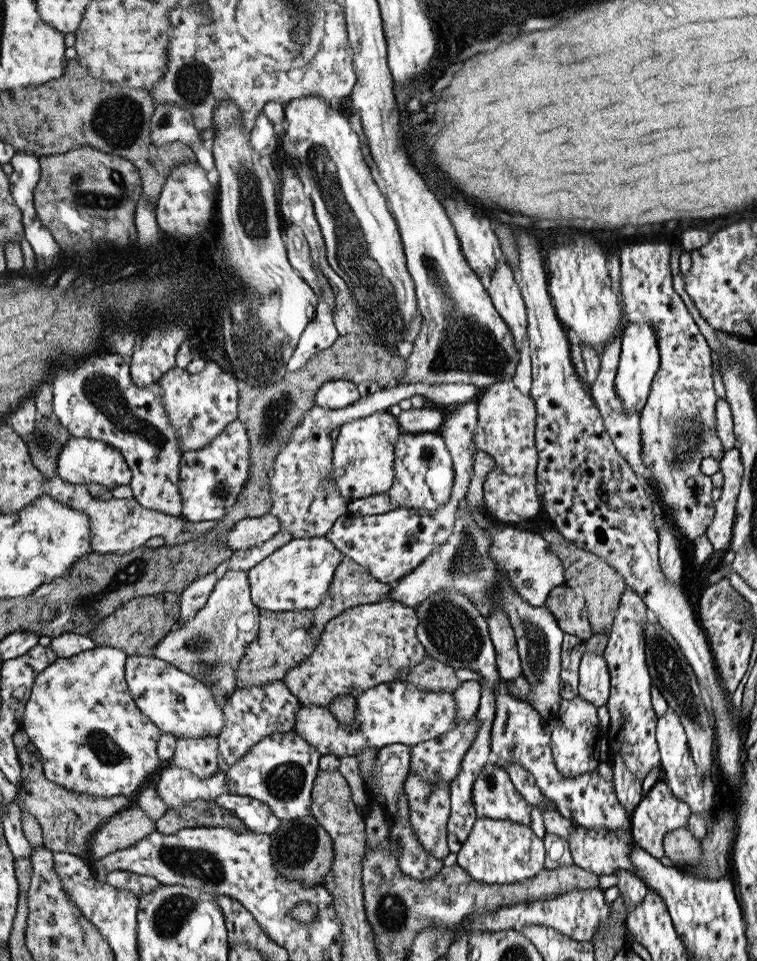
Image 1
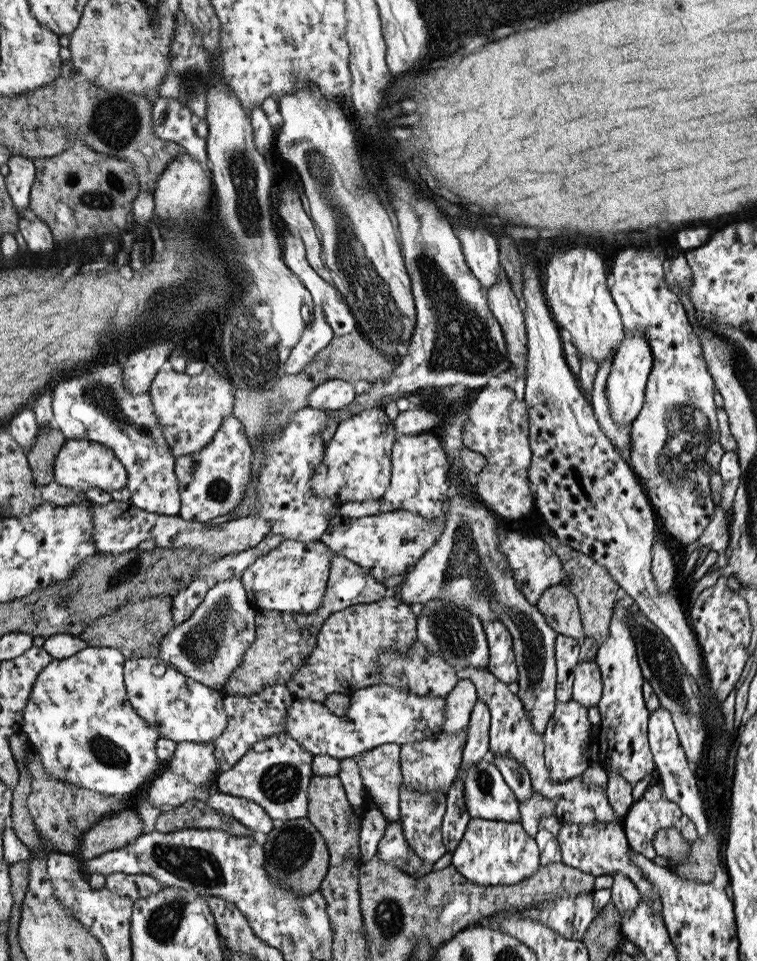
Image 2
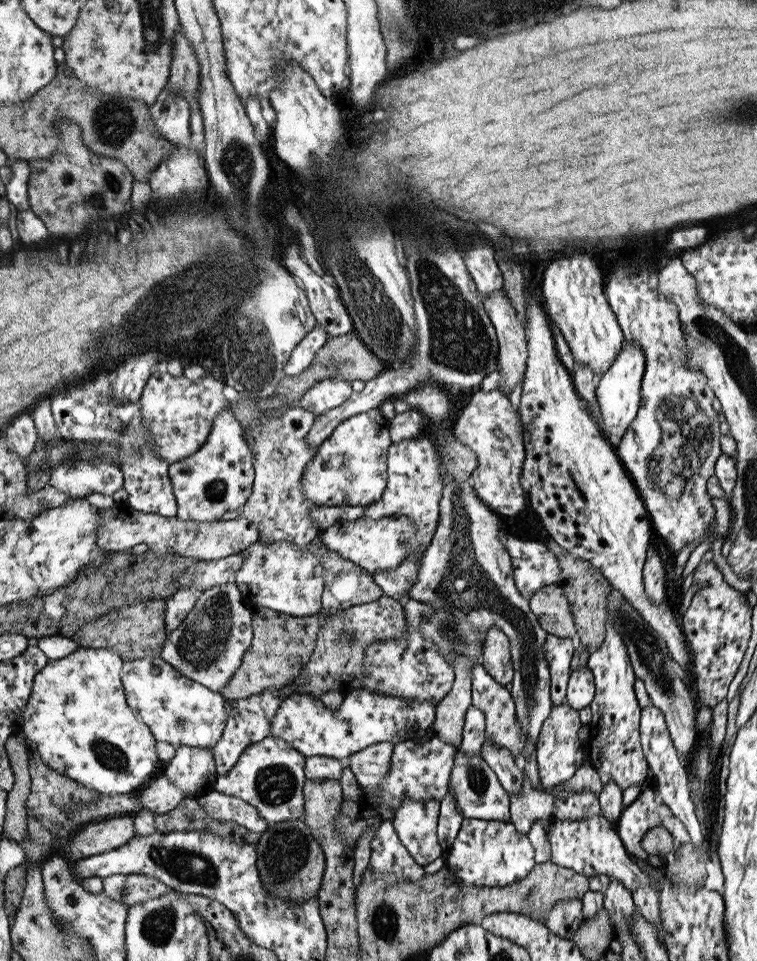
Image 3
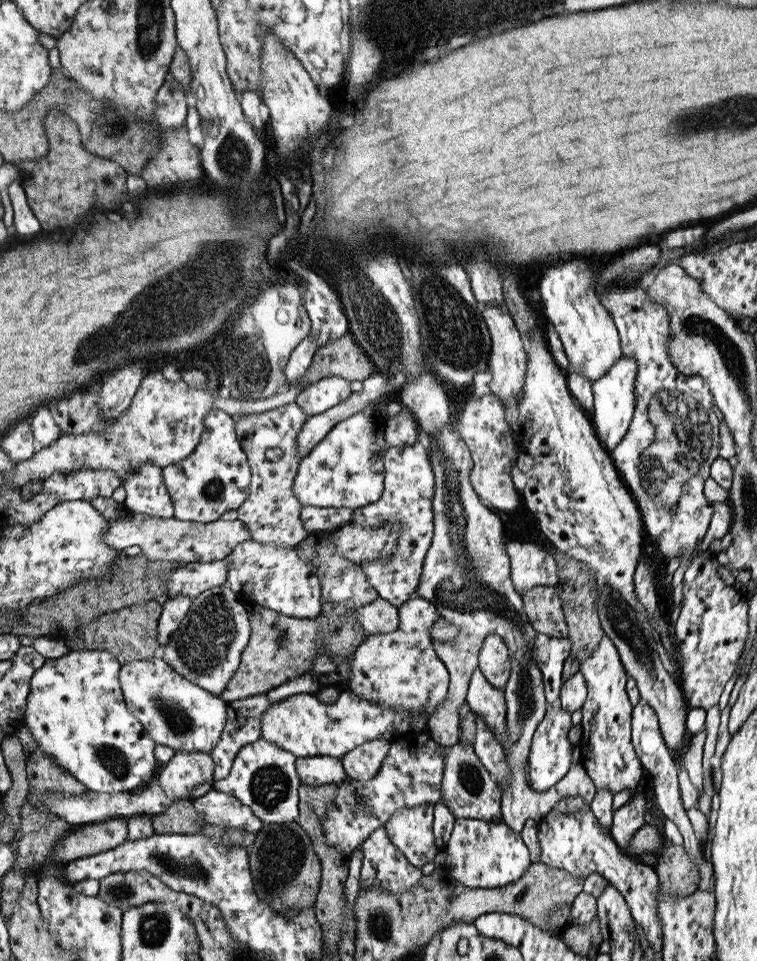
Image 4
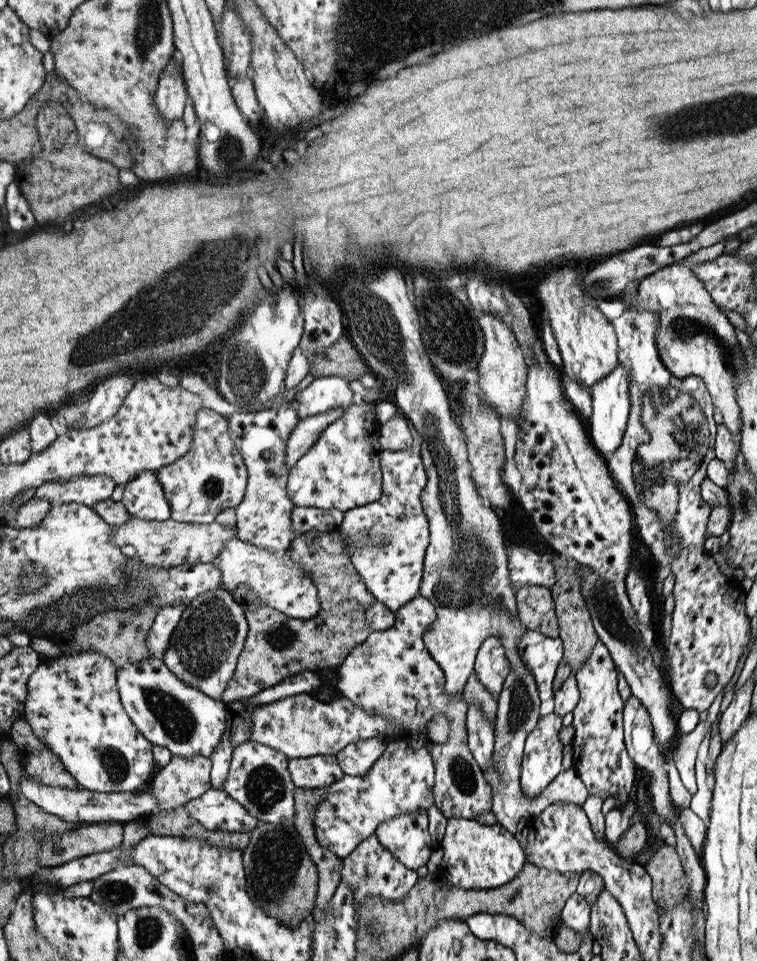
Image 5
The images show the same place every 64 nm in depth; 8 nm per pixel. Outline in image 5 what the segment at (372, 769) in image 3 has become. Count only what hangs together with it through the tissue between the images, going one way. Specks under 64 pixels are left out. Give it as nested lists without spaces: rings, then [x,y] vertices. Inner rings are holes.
[[[367,738],[353,744],[347,744],[339,752],[335,752],[335,760],[343,772],[343,776],[367,776],[369,768],[375,764],[379,756],[383,756],[387,748],[387,740]]]

